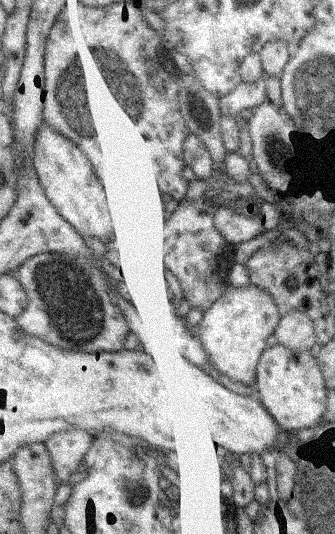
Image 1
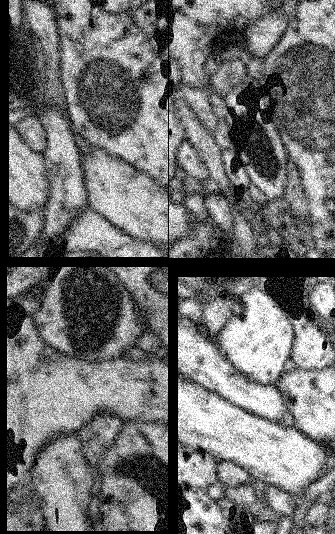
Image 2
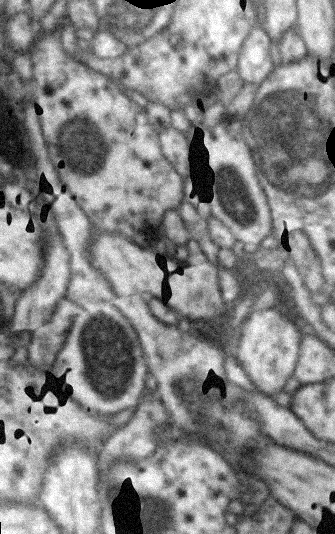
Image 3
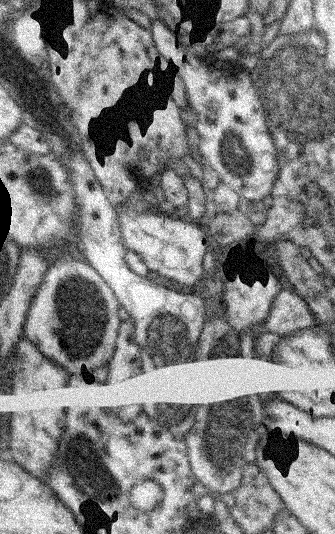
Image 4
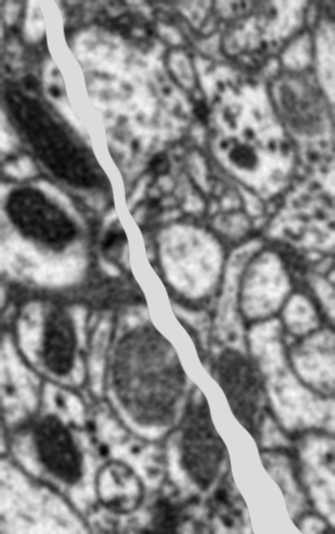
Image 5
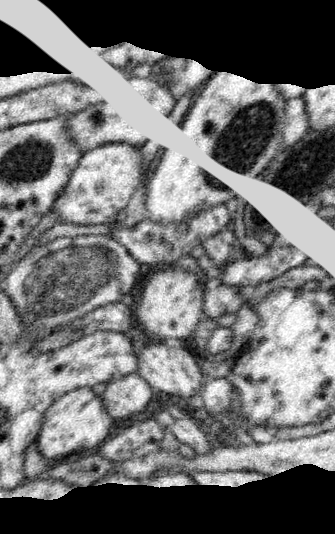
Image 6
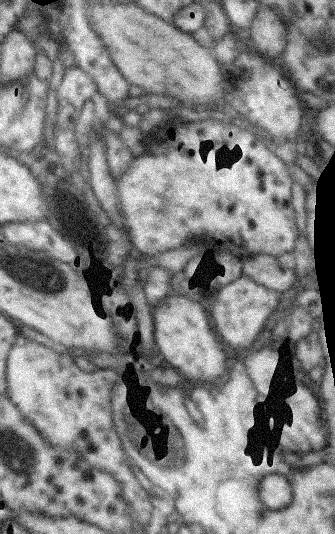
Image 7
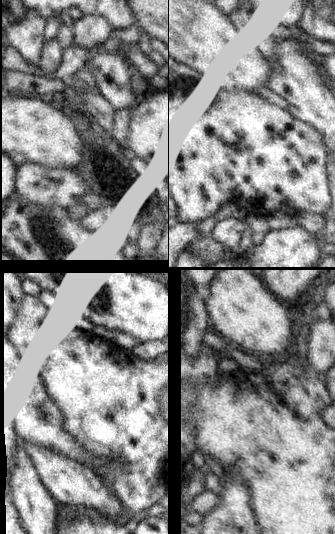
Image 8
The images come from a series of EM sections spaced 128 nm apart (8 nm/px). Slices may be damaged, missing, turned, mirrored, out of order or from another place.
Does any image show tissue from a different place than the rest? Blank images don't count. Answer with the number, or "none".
none

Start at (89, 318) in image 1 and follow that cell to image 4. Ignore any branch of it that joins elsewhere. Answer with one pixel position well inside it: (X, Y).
(73, 320)

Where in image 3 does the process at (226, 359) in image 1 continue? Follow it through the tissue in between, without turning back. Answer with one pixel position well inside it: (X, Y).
(269, 350)

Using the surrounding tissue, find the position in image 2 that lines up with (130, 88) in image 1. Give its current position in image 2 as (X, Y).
(133, 93)

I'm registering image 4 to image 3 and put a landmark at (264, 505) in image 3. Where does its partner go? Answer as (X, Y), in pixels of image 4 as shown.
(239, 478)

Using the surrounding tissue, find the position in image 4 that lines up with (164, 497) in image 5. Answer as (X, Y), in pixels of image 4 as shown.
(184, 500)

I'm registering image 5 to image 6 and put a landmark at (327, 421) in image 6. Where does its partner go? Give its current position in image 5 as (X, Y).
(308, 117)

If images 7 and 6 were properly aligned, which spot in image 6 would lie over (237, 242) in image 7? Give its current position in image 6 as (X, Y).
(247, 370)

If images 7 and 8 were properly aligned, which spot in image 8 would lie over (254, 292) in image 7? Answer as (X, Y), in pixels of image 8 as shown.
(288, 253)

